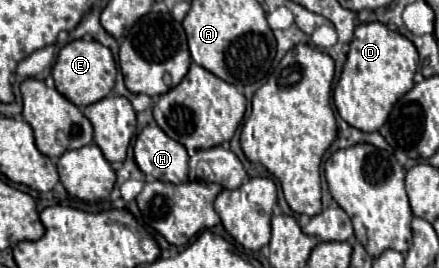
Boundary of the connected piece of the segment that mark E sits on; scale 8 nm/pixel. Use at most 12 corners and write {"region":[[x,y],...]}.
{"region":[[94,39],[64,45],[56,89],[78,107],[112,93],[116,61]]}

